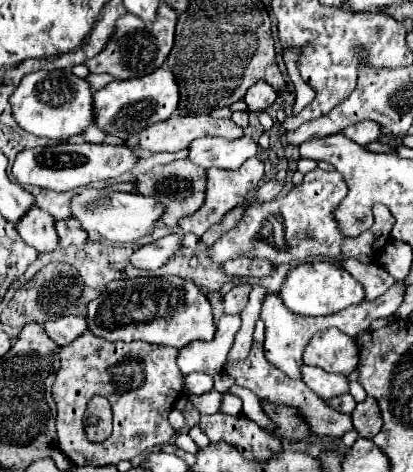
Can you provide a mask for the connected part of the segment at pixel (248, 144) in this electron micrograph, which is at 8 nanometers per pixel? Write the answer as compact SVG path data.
M243 135L241 139L203 137L189 145L189 159L205 169L237 169L257 153L257 143Z

